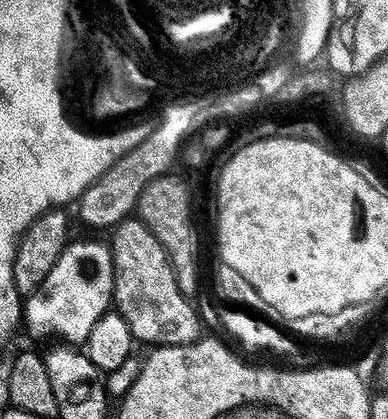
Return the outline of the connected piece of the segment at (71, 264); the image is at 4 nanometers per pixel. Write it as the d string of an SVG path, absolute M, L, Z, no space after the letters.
M80 241L69 244L64 254L58 259L54 271L46 275L46 283L38 292L31 294L27 298L26 308L24 310L24 321L26 329L36 337L60 337L61 342L67 343L73 347L87 346L90 335L94 327L113 308L116 300L116 268L112 258L112 250L107 244L100 241Z

